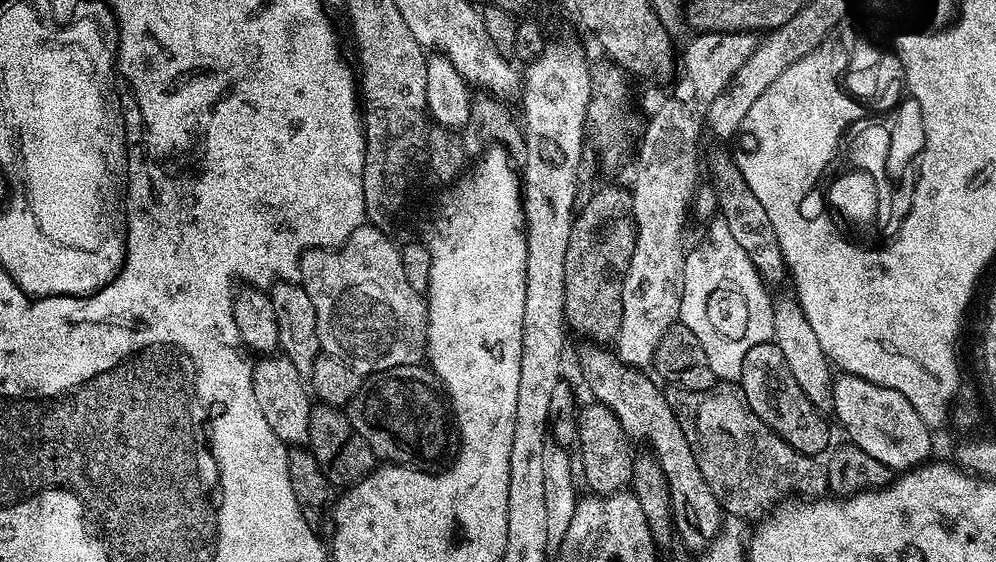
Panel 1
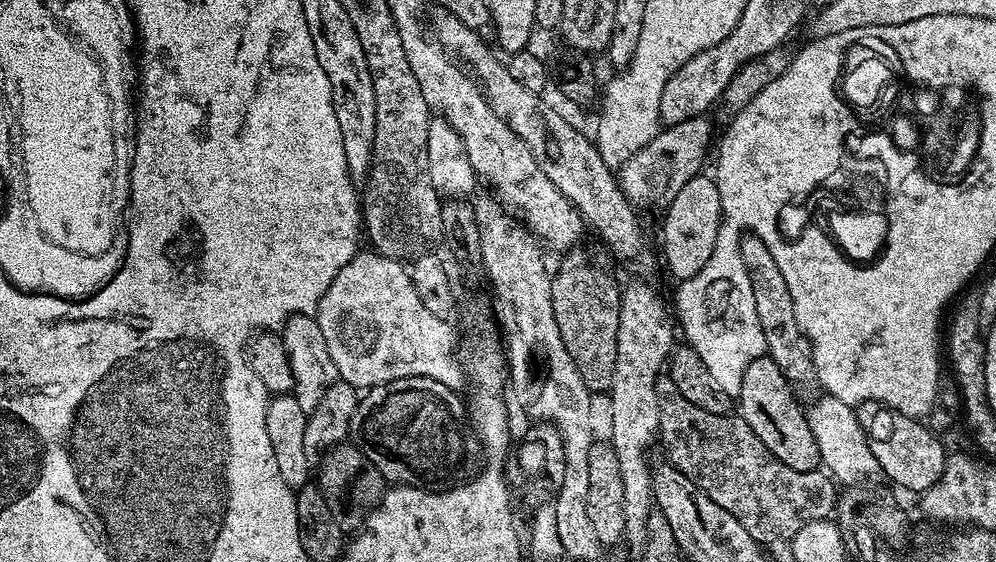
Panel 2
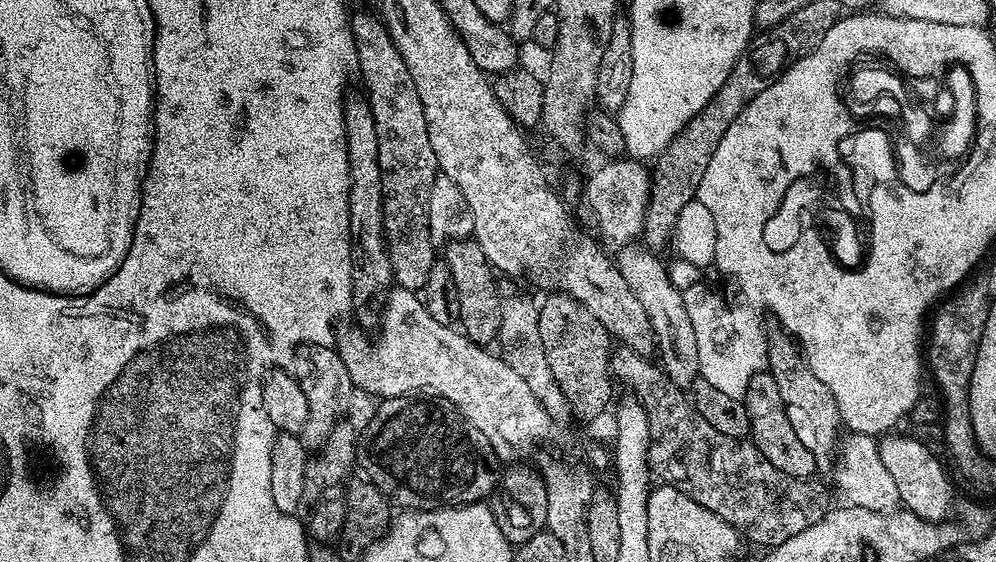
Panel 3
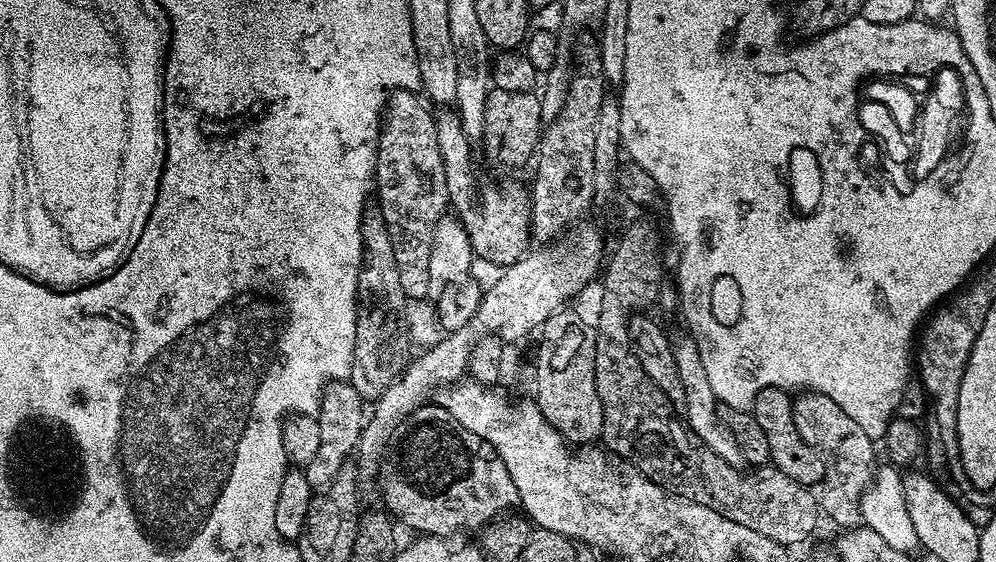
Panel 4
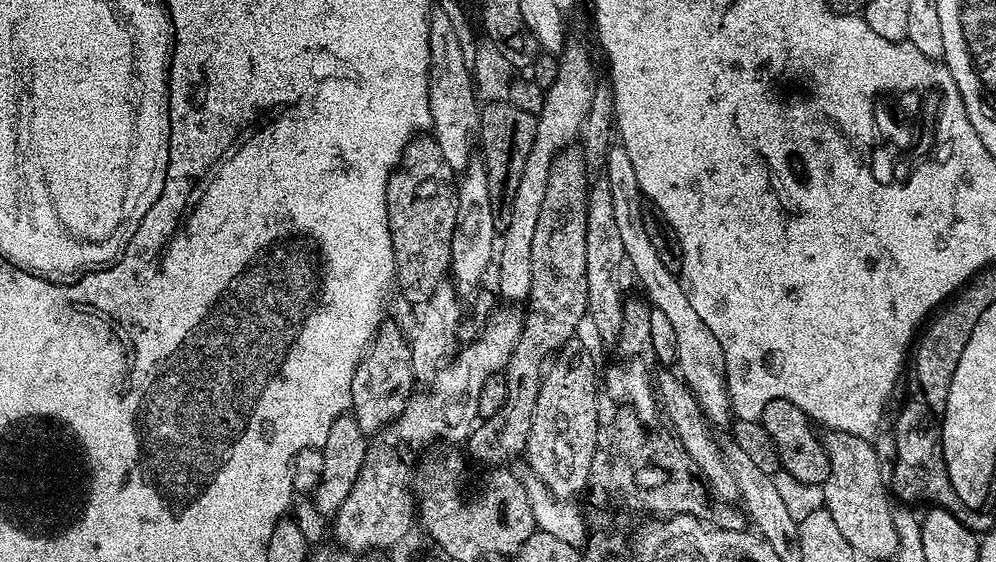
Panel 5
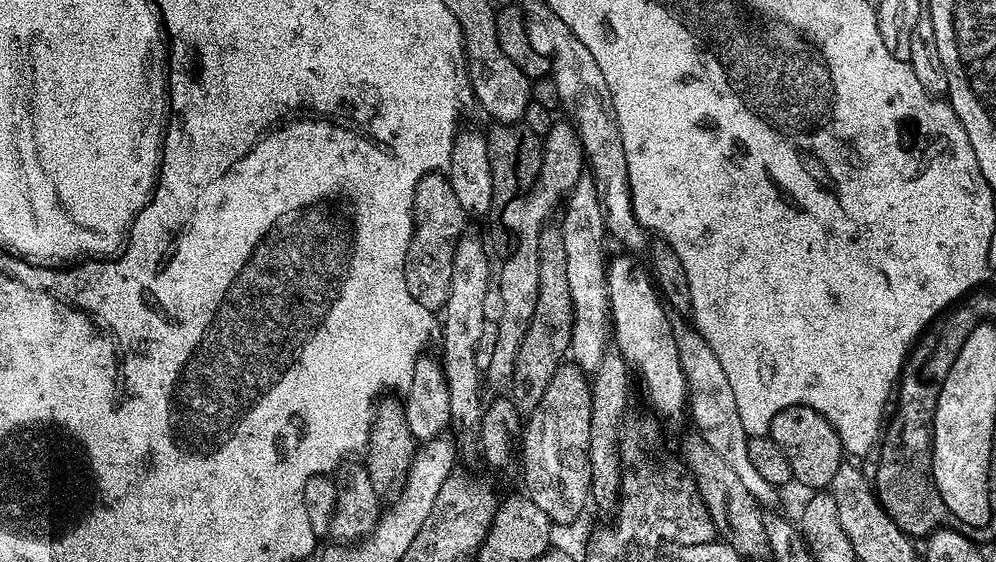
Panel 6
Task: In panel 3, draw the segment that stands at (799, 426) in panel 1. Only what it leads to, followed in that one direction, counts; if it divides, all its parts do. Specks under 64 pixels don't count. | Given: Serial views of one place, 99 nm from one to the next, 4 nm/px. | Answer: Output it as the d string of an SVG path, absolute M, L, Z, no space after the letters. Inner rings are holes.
M771 372L751 373L748 384L742 389L742 399L746 406L746 414L750 414L751 443L766 458L766 462L778 466L782 474L790 474L794 478L807 480L817 475L816 456L802 446L798 434L794 434L794 426L790 426L790 418L786 418L786 406L782 402L782 390L778 390L778 382L774 382Z

